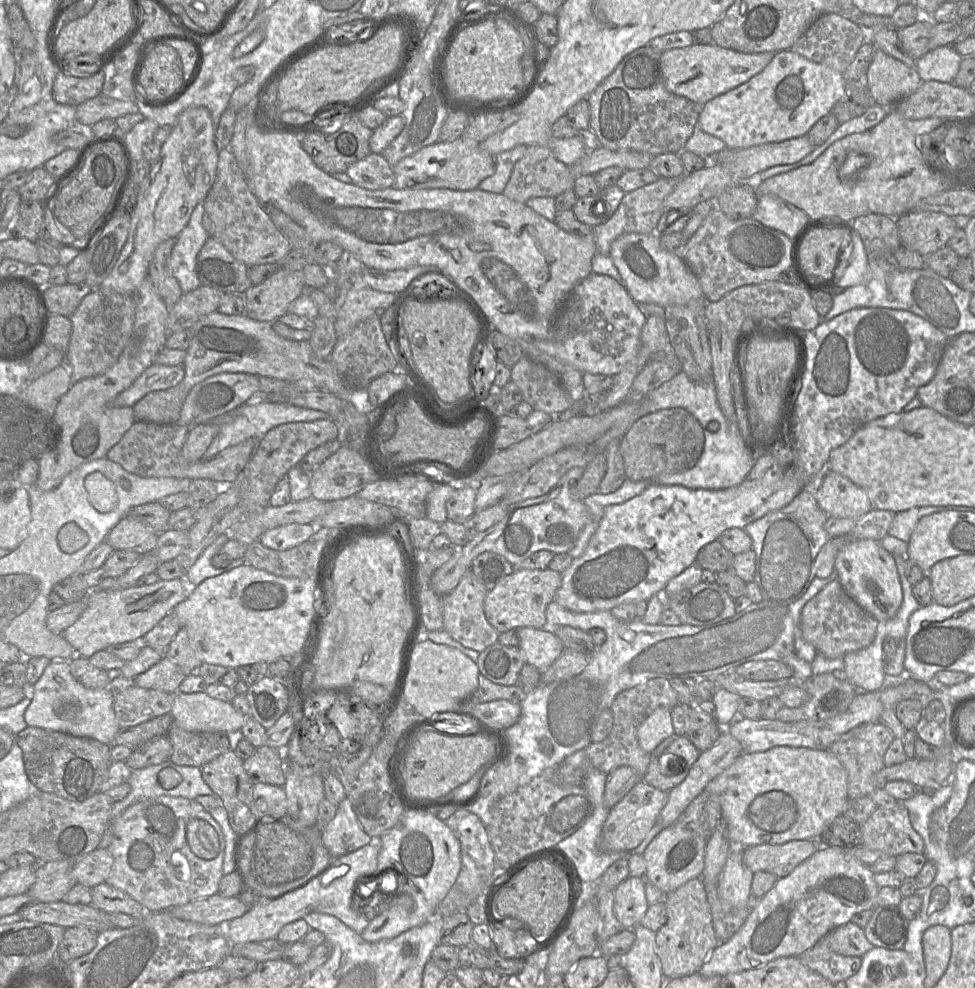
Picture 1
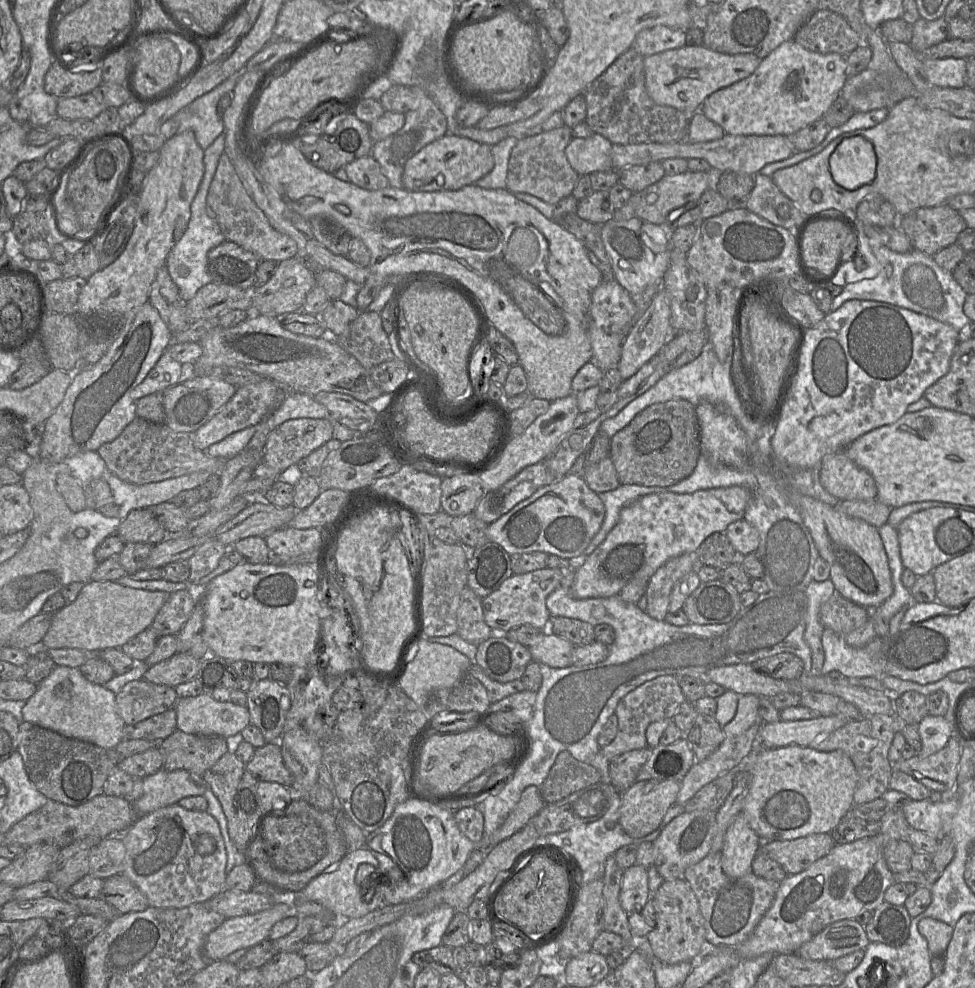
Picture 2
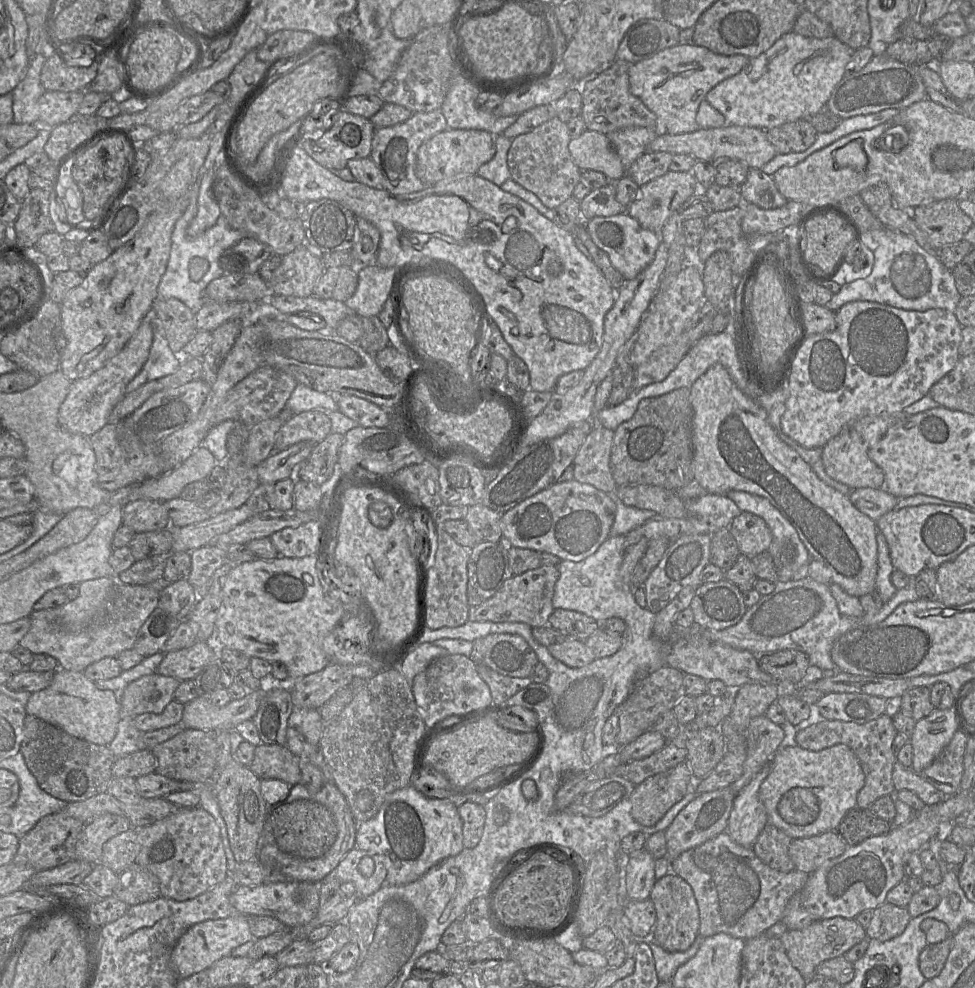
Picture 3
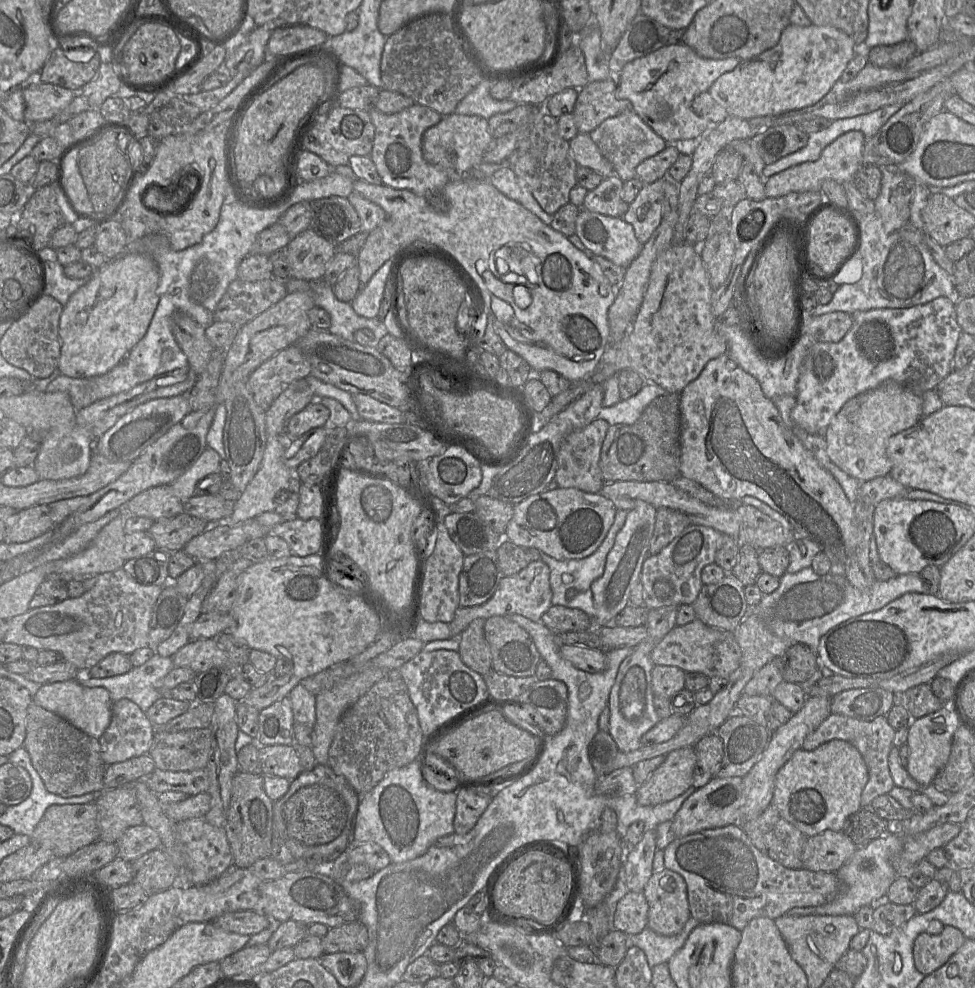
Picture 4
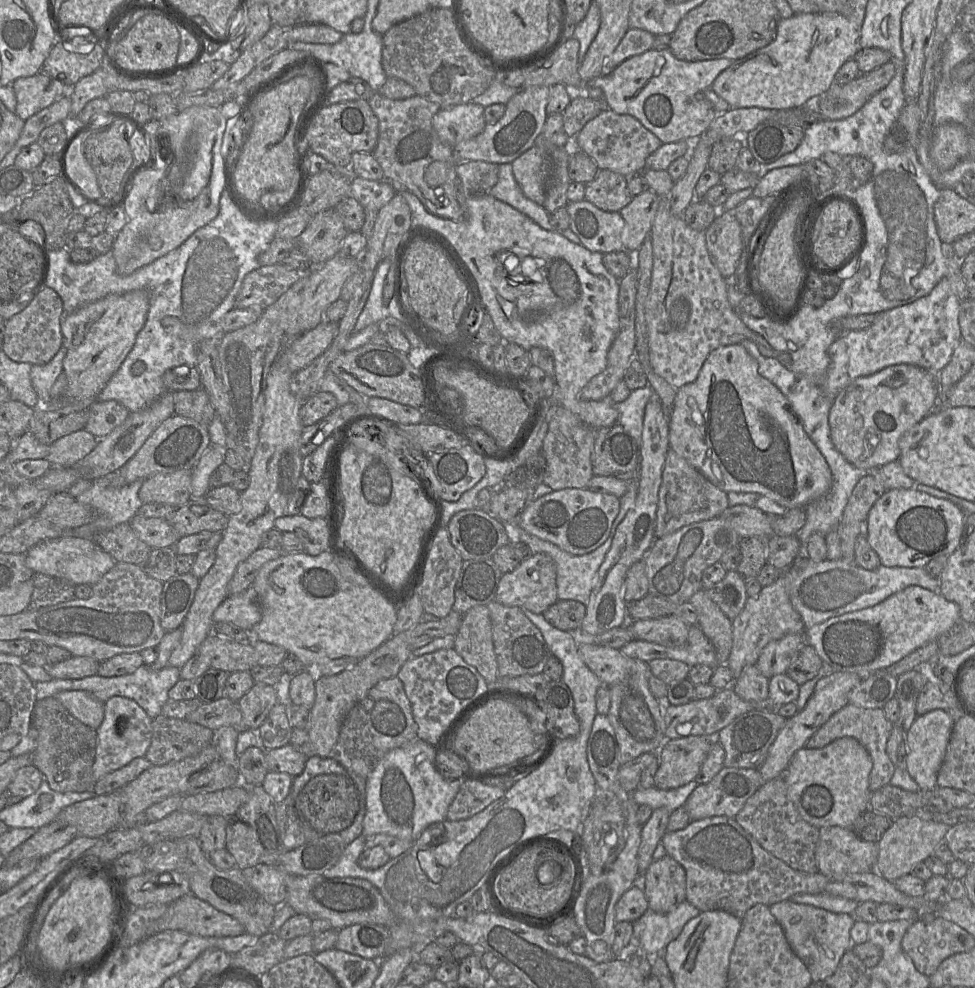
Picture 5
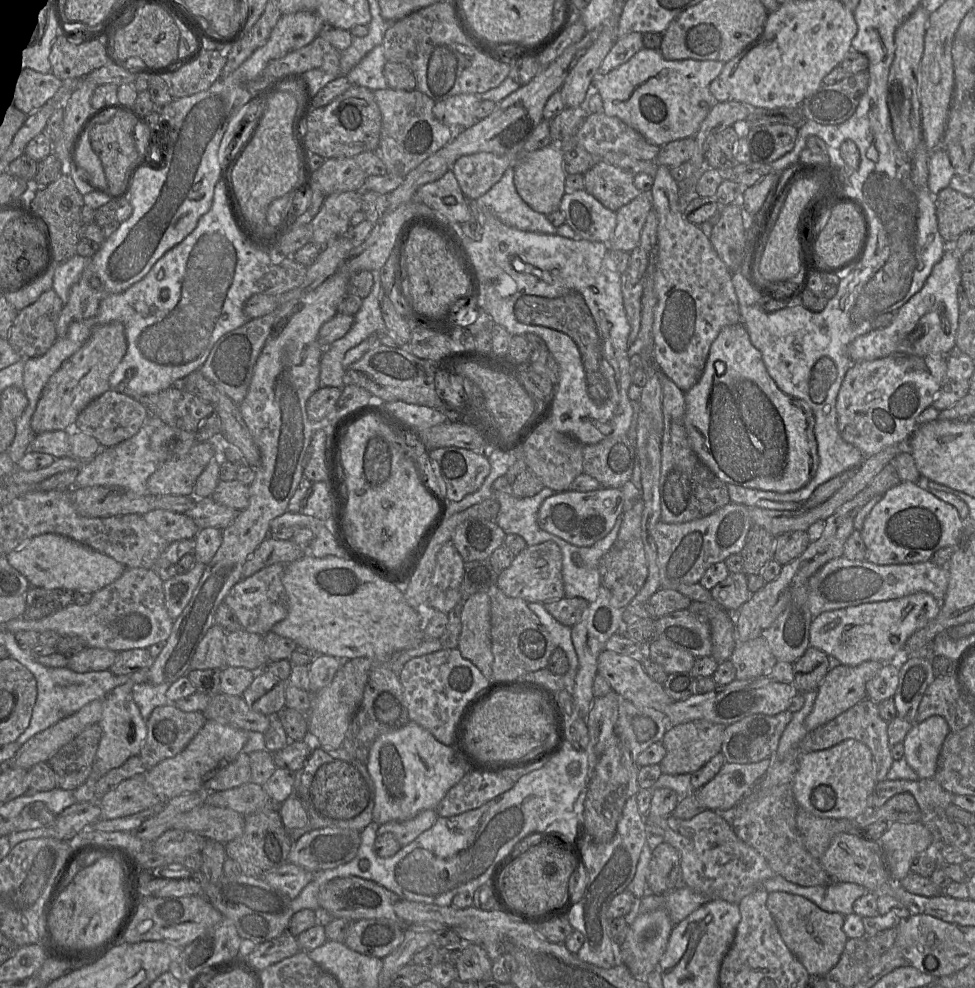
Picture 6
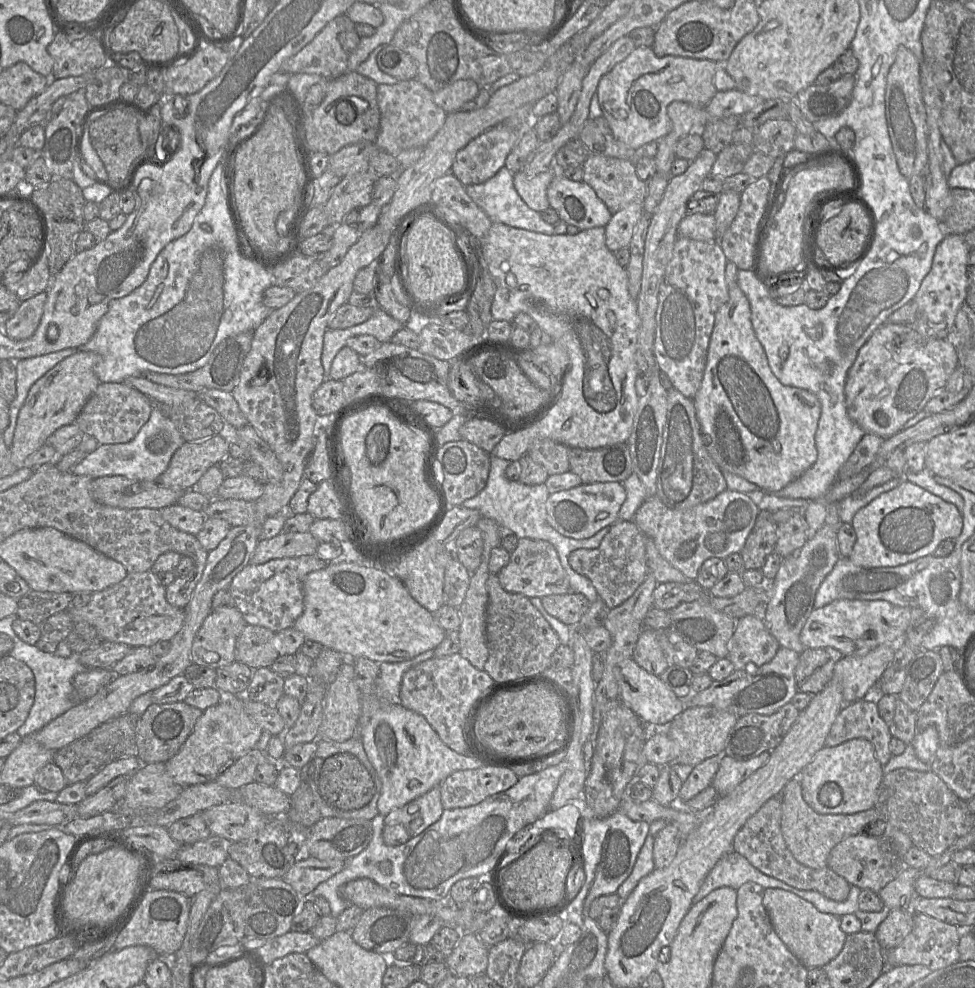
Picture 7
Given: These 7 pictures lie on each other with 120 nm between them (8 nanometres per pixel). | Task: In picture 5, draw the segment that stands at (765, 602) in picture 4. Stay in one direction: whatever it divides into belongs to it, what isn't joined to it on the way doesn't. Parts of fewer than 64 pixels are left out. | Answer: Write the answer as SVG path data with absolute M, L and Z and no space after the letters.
M807 558L789 586L789 598L807 630L830 618L879 604L909 586L920 586L939 592L940 577L931 576L924 567L881 565L875 570L866 570L856 564L848 564L842 559L815 563Z

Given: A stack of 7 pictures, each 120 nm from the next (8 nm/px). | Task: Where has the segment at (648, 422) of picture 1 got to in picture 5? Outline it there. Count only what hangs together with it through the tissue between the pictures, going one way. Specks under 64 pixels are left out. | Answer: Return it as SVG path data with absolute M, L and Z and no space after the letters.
M619 423L600 428L596 433L591 463L595 476L637 483L640 467L638 443Z

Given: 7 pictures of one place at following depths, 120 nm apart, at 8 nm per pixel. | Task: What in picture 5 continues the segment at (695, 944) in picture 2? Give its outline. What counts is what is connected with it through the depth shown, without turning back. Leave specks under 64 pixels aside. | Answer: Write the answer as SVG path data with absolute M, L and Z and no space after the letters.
M668 854L651 862L645 873L639 875L638 882L649 909L657 913L668 913L686 900L685 870Z

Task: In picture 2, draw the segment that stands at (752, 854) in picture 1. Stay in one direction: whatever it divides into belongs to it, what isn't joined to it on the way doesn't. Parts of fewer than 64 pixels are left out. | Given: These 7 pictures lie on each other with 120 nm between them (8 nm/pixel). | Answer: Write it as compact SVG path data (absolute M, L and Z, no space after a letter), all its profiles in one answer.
M830 833L811 834L794 840L762 842L764 852L784 869L787 875L798 874L827 855L835 846Z

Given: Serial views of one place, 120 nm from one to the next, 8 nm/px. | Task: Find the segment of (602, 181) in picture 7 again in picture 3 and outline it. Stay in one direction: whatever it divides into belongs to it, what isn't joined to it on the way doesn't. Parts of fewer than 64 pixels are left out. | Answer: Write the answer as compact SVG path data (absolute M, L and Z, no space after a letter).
M613 182L592 190L580 201L582 219L589 221L594 217L609 217L627 212L627 208L616 200L616 188Z

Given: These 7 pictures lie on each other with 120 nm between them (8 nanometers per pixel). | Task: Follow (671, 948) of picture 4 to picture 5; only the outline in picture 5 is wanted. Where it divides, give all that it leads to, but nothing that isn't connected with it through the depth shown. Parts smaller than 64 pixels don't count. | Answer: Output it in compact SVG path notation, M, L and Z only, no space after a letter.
M687 900L668 913L657 913L648 908L641 917L632 922L633 934L629 944L623 948L623 957L614 958L623 958L628 961L630 955L646 956L652 967L654 957L662 956L666 946L679 936L684 925L699 913L700 910Z

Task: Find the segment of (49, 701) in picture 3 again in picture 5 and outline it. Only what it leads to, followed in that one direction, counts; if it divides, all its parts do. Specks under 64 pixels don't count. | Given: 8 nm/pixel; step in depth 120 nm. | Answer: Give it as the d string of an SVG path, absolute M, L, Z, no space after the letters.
M80 690L58 692L53 696L76 719L97 730L104 719L104 704L91 694Z

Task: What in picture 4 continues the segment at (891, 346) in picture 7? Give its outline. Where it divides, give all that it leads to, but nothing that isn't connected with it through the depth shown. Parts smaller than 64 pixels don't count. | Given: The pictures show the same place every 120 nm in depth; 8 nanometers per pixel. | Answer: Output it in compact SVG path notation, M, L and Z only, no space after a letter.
M895 381L848 400L832 418L824 432L827 454L831 461L860 482L889 475L892 463L886 448L890 437L916 425L923 417L923 398L918 393Z

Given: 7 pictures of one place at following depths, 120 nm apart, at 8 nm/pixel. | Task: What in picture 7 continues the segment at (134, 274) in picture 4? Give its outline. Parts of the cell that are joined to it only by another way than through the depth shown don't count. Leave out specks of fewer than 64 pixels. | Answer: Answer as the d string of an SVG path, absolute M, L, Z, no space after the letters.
M95 352L75 353L60 361L32 385L20 409L12 446L9 448L11 461L17 469L23 468L25 459L44 445L57 429L75 422L101 383L94 373L94 366L100 359L101 356Z

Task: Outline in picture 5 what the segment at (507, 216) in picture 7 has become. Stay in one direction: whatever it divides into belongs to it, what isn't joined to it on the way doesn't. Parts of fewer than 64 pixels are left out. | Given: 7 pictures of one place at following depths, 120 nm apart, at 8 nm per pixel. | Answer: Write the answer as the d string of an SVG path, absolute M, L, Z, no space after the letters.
M512 164L499 165L498 182L488 193L528 216L543 229L555 231L550 223L550 213L524 195L514 177Z

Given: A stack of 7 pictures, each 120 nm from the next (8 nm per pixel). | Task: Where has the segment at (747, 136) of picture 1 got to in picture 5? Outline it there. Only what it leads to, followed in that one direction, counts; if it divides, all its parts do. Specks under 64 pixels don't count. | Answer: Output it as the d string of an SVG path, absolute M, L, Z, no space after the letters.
M837 13L794 14L780 19L775 39L767 46L734 61L715 79L712 89L728 102L730 108L757 107L763 109L792 109L804 105L809 99L826 92L834 83L834 76L840 67L853 59L861 49L859 35L861 28Z

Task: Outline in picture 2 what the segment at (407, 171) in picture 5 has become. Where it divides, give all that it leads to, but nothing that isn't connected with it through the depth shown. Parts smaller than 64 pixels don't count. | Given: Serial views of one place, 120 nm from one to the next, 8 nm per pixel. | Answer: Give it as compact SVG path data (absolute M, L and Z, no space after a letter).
M426 95L418 108L405 113L405 124L396 133L385 139L374 142L371 155L380 164L383 173L389 180L389 186L404 188L403 172L405 163L429 143L447 134L447 120L434 101Z

